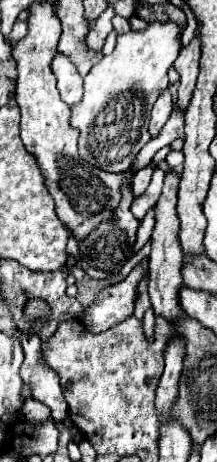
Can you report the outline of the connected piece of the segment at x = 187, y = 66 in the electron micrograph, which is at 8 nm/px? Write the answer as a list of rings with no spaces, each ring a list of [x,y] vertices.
[[[196,20],[196,30],[194,30],[194,38],[188,46],[184,46],[174,62],[174,68],[180,74],[180,88],[178,88],[178,106],[184,112],[186,104],[192,98],[198,74],[200,74],[200,22]]]

